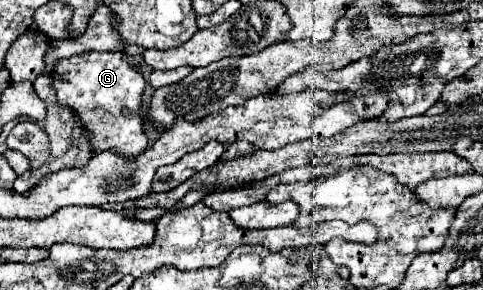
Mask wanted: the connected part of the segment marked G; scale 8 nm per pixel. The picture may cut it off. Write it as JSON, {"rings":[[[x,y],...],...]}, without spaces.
{"rings":[[[88,51],[68,59],[58,59],[50,77],[54,81],[58,101],[76,111],[78,121],[82,121],[90,139],[94,139],[94,153],[110,149],[118,155],[132,157],[146,149],[148,139],[140,117],[146,79],[124,61],[122,51]]]}

